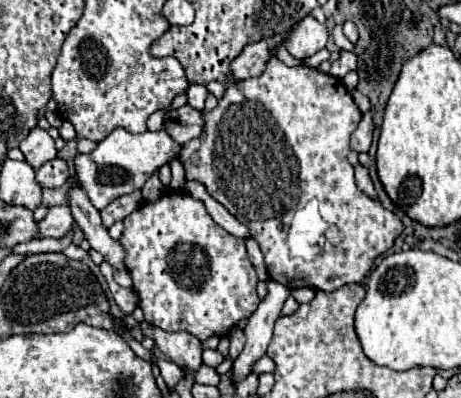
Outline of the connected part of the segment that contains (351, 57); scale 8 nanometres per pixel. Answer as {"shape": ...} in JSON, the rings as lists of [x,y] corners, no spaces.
{"shape":[[[341,50],[341,58],[337,60],[337,66],[341,70],[339,76],[345,76],[349,70],[357,70],[357,56],[353,52],[345,52]]]}

